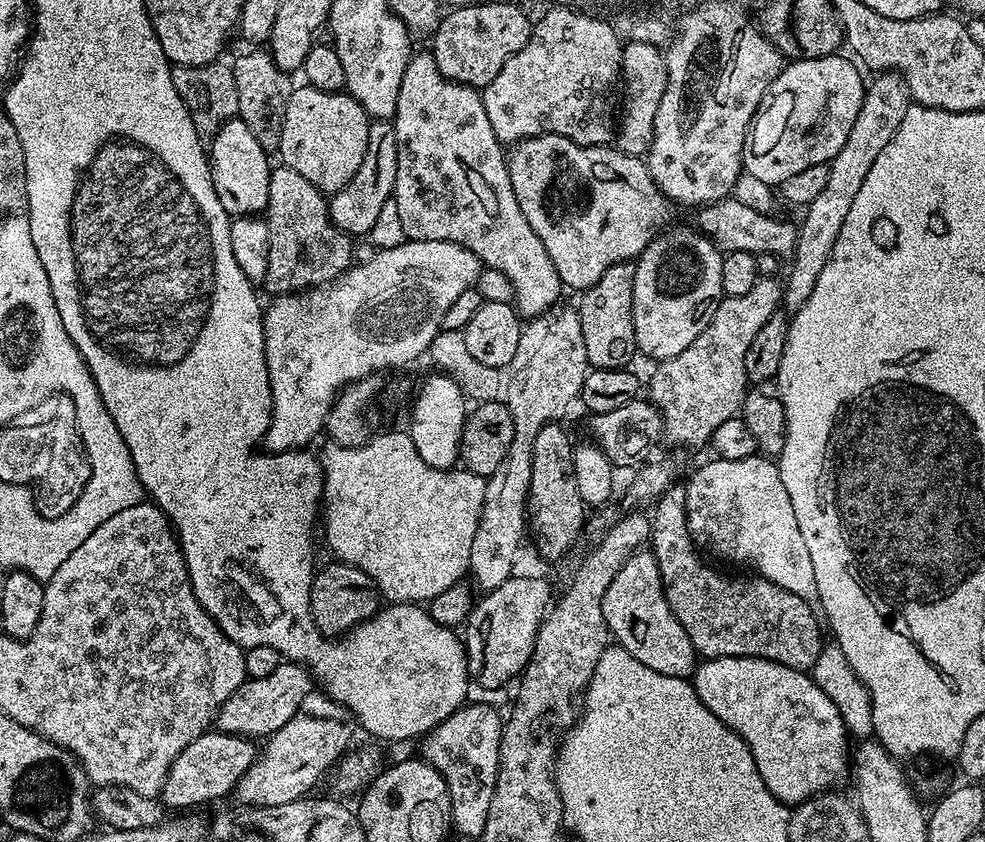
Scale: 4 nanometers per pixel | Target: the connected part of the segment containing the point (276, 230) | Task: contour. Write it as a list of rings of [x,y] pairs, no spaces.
[[[283,166],[273,167],[270,174],[270,198],[266,209],[266,219],[270,230],[270,254],[266,262],[263,287],[269,288],[272,294],[303,292],[305,288],[317,288],[320,284],[337,280],[342,273],[352,267],[353,241],[347,232],[340,231],[333,224],[328,213],[328,200],[325,193],[319,192],[313,184],[306,182],[306,178],[298,174],[298,170]]]

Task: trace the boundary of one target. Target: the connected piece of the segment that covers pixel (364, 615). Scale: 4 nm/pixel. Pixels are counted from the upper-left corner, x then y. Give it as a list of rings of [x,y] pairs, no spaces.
[[[331,562],[324,569],[317,571],[312,577],[312,585],[310,586],[310,602],[308,610],[310,613],[311,623],[316,623],[325,633],[328,638],[340,638],[345,634],[351,633],[353,630],[360,627],[365,620],[371,620],[377,612],[382,608],[382,597],[379,592],[373,587],[373,582],[367,574],[362,570],[358,570],[349,564],[339,562]]]

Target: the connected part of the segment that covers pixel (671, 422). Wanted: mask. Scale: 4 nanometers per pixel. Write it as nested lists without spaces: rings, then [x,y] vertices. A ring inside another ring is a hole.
[[[761,276],[741,296],[724,296],[715,305],[716,313],[707,317],[702,334],[686,346],[680,354],[669,360],[661,360],[652,372],[652,381],[647,381],[646,396],[651,403],[660,409],[664,418],[663,439],[672,444],[704,444],[709,443],[714,429],[726,422],[731,416],[737,415],[744,407],[744,396],[750,387],[746,378],[746,350],[750,342],[754,342],[754,334],[770,322],[770,318],[781,307],[784,289],[776,276]]]

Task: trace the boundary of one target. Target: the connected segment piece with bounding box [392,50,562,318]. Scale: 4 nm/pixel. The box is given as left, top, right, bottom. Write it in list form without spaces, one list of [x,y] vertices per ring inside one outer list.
[[[417,51],[402,74],[398,106],[394,117],[398,142],[398,174],[392,195],[398,204],[402,228],[410,240],[454,242],[478,257],[484,268],[500,270],[510,278],[514,307],[521,317],[535,318],[557,303],[562,291],[558,270],[546,254],[538,234],[522,215],[522,206],[510,186],[506,152],[490,126],[484,97],[465,84],[447,80],[438,70],[431,51]]]

